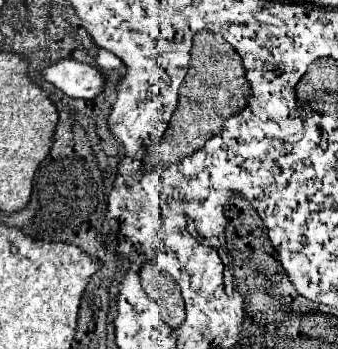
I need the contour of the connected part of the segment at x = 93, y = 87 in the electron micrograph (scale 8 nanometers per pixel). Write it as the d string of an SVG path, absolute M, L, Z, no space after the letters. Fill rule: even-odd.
M59 60L57 64L45 68L43 76L67 96L83 100L93 100L99 96L107 82L101 70L75 60Z

